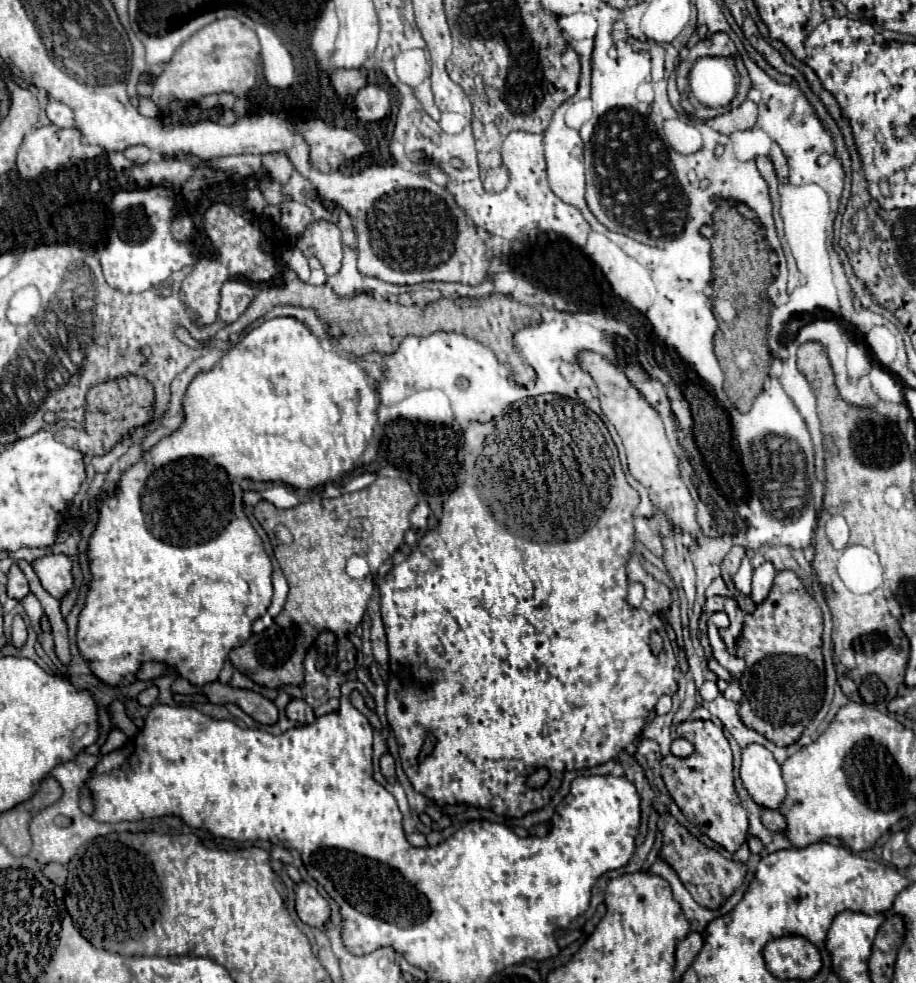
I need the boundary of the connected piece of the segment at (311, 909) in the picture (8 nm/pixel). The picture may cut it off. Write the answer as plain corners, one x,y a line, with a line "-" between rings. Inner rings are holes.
300,881
296,883
296,913
306,925
322,929
330,915
330,907
312,885

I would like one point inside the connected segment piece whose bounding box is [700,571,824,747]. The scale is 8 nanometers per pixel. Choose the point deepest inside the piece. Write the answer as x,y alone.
781,642

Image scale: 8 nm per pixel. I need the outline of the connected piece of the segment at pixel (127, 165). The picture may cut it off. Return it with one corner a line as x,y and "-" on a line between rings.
108,153
108,159
110,159
110,167
114,171
128,171
134,167
134,163
128,161
122,153

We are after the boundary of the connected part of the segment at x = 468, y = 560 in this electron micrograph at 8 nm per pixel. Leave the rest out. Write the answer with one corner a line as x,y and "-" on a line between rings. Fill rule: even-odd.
538,395
538,397
526,397
522,401
512,403
502,415
492,419
489,423
473,422
464,433
463,453
464,462
462,469
456,475
458,486
451,492
450,497
444,503
442,519
438,523
438,529
428,531
416,551
408,555
406,561
400,565
394,565
392,571
386,575
384,582
379,586
381,598
381,617
386,627
386,637
388,637
388,651
390,651
390,667
400,669
406,667
412,671
412,683
402,685
402,689
388,689
394,695
402,693
402,701
386,701
386,717
388,723
396,735
398,741
398,751
400,751
400,761
402,769
408,775
410,783
414,789
422,795
426,795
430,801
436,805
458,805
466,803
470,807
482,807
490,809
496,815
506,815
506,817
522,817
530,811
538,811
544,805
548,805
550,797
558,791
560,779
548,781
546,787
540,789
530,789
526,787
526,777
538,769
546,767
552,775
564,773
570,769
584,769
584,767
596,767
602,765
618,753
628,747
640,733
642,727
648,719
648,713
654,709
658,697
662,695
674,695
678,689
677,679
682,675
679,666
676,665
675,654
672,653
672,645
666,637
666,629
662,619
654,613
648,615
644,609
634,609
626,603
628,595
628,577
626,577
626,563
630,559
630,553
634,551
634,521
632,513
634,507
640,503
640,495
636,489
632,489
624,477
622,465
618,456
617,447
612,441
612,437
606,425
598,415
591,412
591,418
580,411
576,411
578,419
584,419
584,423
592,423
596,431
602,435
602,449
604,455
613,468
612,483
610,489
610,502
608,505
600,505
596,499
592,499
592,493
588,491
580,463
576,455
572,453
572,427
568,427
568,419
562,419
564,431
568,431
568,441
564,441
558,433
548,427
548,403
552,403
556,395
-
476,462
476,477
473,477
473,467
-
658,631
664,639
664,651
660,657
652,655
650,651
650,633
-
426,733
432,733
436,737
436,747
434,751
420,763
418,753
424,743

